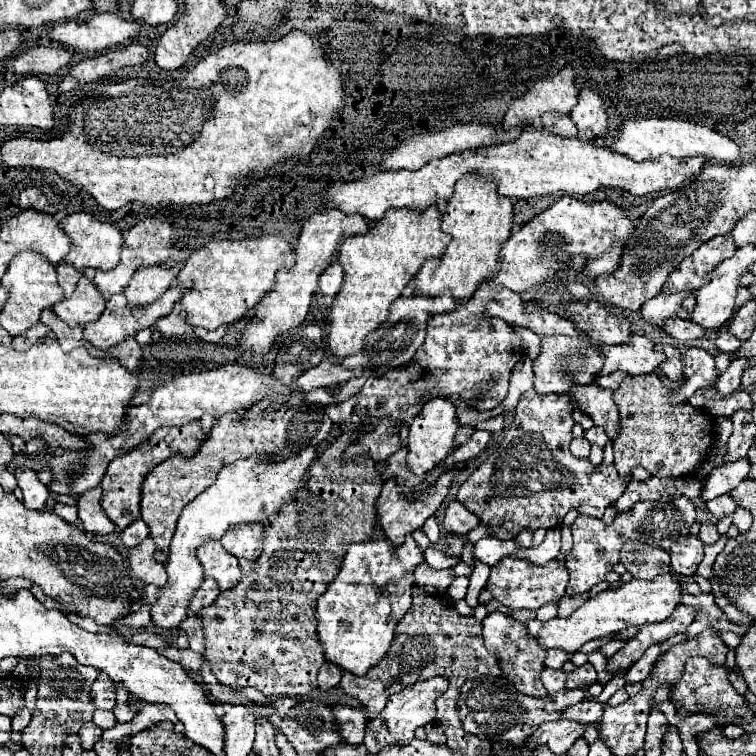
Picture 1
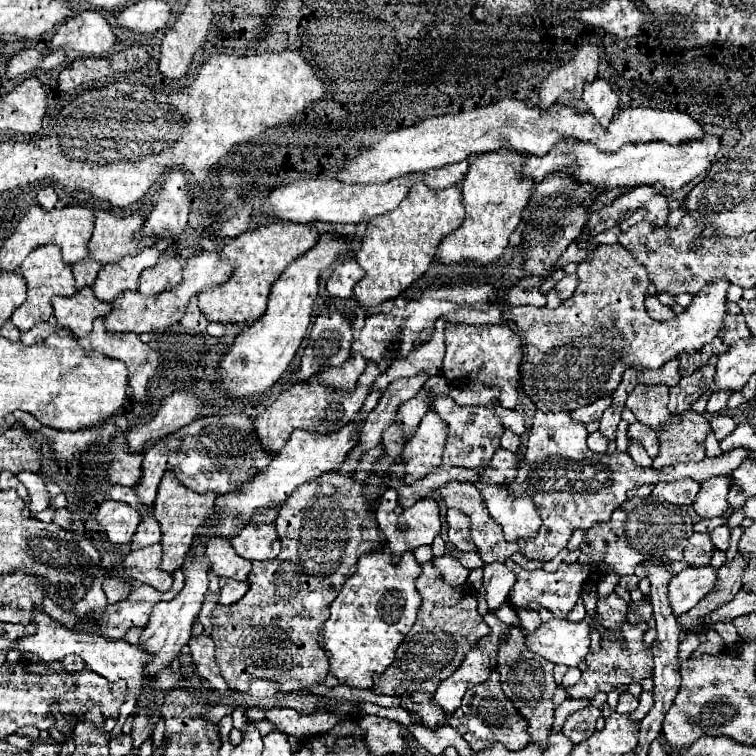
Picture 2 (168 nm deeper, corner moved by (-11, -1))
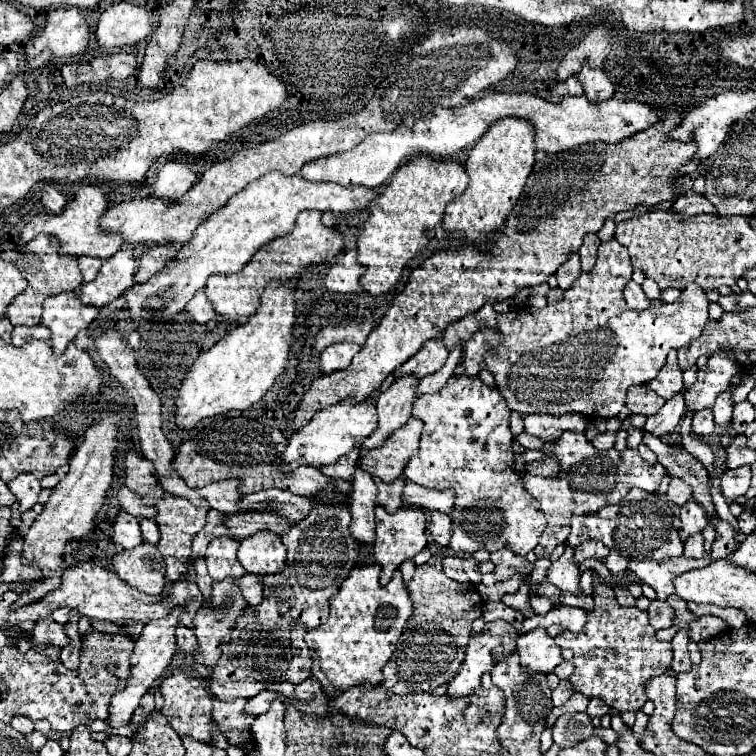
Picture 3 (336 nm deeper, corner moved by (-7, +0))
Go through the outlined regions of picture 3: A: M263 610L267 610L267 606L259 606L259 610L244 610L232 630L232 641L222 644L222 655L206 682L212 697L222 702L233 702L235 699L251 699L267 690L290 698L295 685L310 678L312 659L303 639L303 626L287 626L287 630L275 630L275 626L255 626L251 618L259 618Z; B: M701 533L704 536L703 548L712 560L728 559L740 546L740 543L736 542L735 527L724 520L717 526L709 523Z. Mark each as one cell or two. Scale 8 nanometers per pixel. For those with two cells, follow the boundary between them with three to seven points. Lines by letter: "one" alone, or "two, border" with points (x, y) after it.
A: two, border (294, 685), (285, 679), (279, 679), (269, 683), (266, 689)
B: two, border (715, 526), (716, 535), (710, 548), (710, 554)

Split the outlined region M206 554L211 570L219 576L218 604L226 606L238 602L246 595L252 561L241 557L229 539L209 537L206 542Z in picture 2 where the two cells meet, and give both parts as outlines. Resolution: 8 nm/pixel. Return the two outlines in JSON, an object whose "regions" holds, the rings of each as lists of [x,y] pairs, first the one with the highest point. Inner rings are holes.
{"regions":[[[[209,537],[206,542],[206,554],[215,575],[247,582],[252,561],[241,557],[229,539]]],[[[219,577],[218,583],[220,585],[218,604],[224,606],[238,602],[243,595],[246,595],[248,589],[247,582],[235,581],[227,577]]]]}

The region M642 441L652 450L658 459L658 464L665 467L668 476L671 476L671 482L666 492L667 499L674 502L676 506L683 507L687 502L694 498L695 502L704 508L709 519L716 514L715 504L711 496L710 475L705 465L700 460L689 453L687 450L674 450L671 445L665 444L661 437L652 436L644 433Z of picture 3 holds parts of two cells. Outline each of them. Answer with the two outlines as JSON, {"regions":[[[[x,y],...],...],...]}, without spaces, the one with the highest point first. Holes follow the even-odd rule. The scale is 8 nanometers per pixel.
{"regions":[[[[644,433],[642,441],[655,453],[658,464],[665,467],[668,476],[684,480],[691,486],[695,502],[704,508],[709,519],[713,518],[716,509],[711,496],[710,475],[705,465],[685,449],[674,450],[661,437]]],[[[672,477],[666,495],[667,499],[674,502],[676,506],[683,507],[693,498],[692,489],[684,480]]]]}

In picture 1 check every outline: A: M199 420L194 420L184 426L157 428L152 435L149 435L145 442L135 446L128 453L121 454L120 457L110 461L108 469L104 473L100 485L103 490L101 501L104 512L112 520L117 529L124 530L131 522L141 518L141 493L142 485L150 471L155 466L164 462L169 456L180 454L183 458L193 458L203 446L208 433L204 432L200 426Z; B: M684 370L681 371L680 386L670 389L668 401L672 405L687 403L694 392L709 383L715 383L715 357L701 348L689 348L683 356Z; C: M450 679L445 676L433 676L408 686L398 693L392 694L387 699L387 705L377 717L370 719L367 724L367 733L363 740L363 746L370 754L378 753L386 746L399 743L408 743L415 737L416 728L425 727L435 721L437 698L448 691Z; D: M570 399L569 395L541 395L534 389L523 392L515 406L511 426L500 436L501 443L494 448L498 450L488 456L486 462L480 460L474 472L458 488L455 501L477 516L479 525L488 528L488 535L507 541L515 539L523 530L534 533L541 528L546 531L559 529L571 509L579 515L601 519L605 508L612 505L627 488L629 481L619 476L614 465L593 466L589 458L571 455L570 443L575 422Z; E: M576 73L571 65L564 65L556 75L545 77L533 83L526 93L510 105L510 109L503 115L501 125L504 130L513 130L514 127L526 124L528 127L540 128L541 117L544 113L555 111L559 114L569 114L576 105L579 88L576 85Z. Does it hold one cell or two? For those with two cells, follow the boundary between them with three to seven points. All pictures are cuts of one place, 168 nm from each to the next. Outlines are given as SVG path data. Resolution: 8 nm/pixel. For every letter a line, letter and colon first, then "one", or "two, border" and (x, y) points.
A: one
B: one
C: one
D: one
E: one

